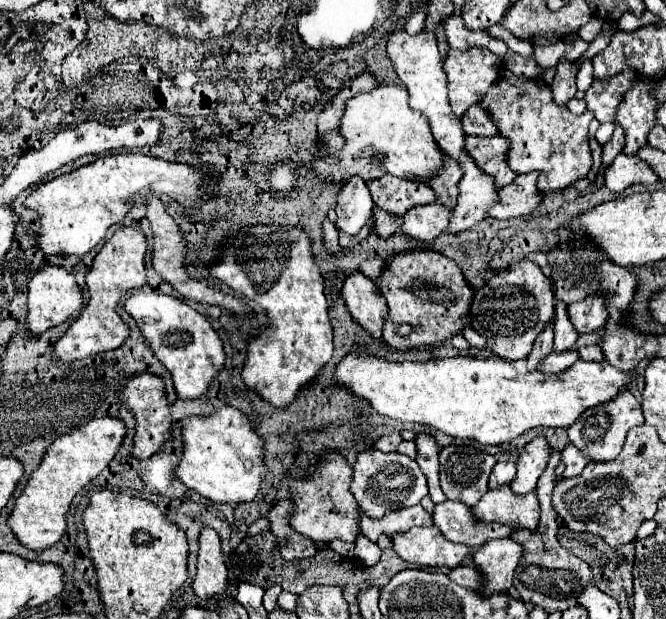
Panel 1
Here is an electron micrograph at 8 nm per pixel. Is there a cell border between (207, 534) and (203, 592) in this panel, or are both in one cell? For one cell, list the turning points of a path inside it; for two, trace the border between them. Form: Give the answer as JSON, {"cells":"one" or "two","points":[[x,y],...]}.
{"cells":"one","points":[[212,568],[201,589]]}

